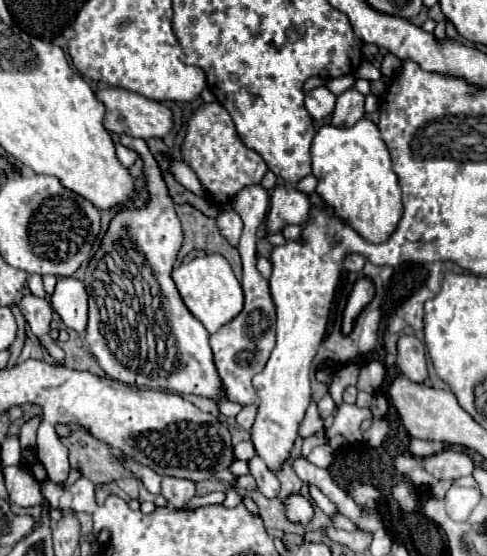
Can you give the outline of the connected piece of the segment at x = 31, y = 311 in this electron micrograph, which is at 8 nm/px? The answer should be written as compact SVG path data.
M29 294L29 296L21 296L19 306L23 310L25 320L31 324L33 334L39 336L39 340L45 348L49 348L51 358L61 362L65 358L65 352L49 336L49 322L51 322L51 316L53 316L51 304L45 298L37 298L37 296Z

